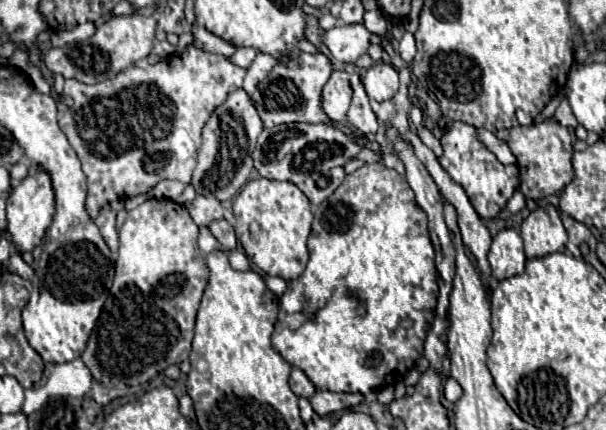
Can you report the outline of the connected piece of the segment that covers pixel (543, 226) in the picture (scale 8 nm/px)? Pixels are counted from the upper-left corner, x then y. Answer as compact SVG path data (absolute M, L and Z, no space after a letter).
M539 206L521 224L527 258L539 258L561 250L567 244L567 232L555 206Z

